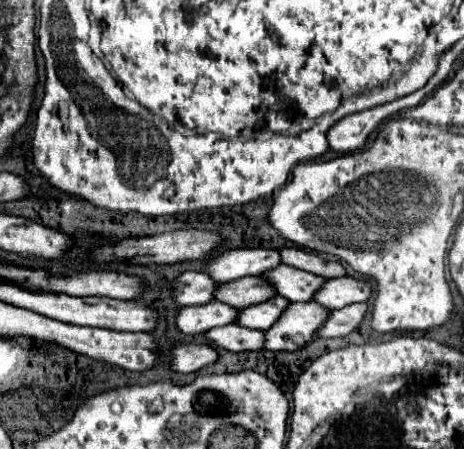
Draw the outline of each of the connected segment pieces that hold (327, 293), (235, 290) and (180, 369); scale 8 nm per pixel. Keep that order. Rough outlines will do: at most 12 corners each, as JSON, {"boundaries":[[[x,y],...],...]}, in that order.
{"boundaries":[[[353,277],[327,279],[313,301],[339,309],[371,297],[371,287]],[[243,277],[215,289],[215,301],[243,309],[275,297],[261,277]],[[175,345],[169,369],[195,373],[217,359],[209,345]]]}

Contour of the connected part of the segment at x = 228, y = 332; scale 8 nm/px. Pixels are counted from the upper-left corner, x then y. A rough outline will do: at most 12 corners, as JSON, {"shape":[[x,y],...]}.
{"shape":[[235,323],[205,339],[233,353],[263,349],[263,331]]}

